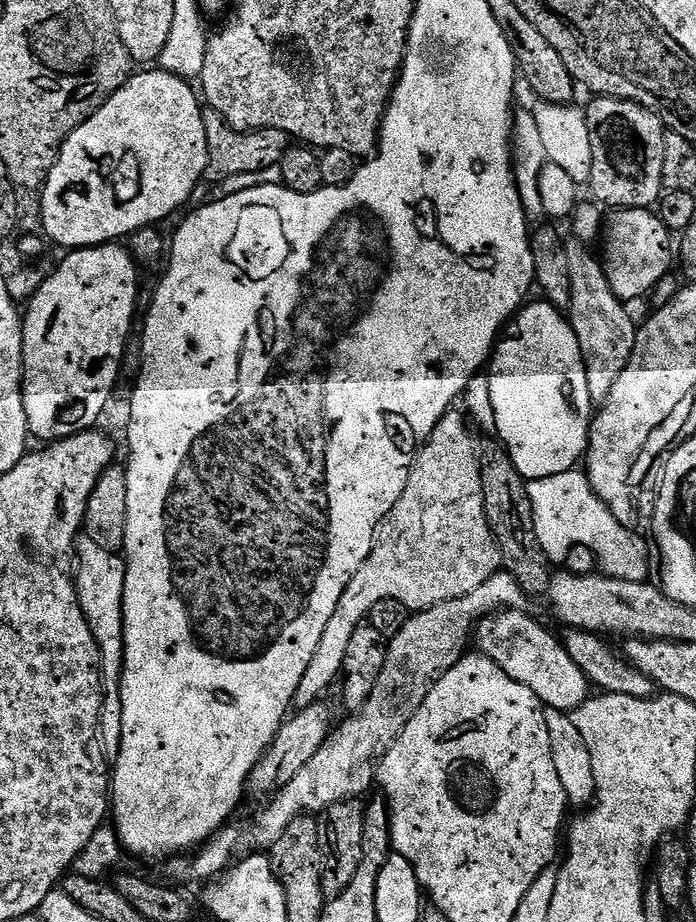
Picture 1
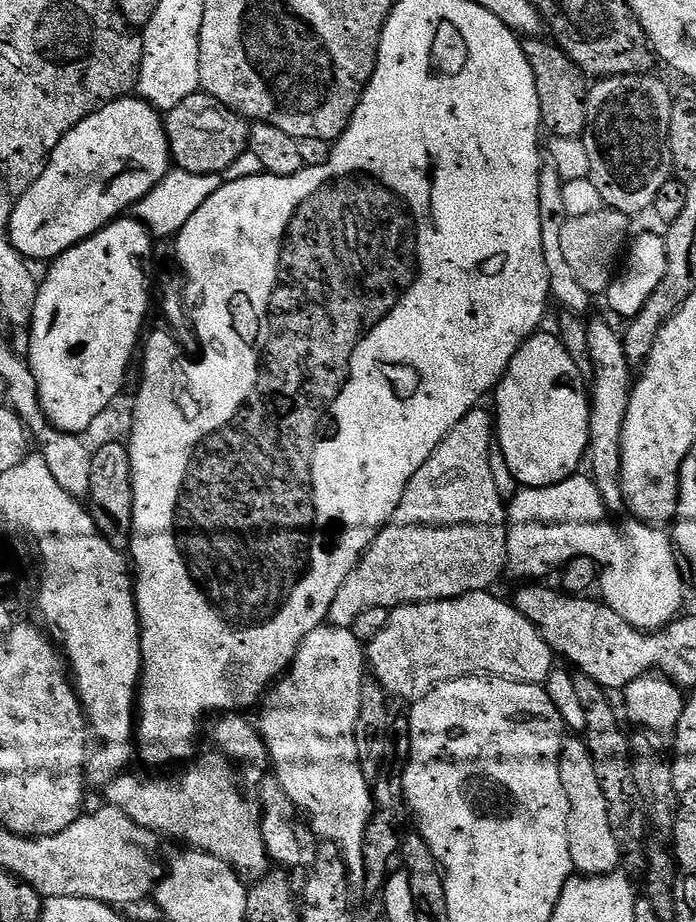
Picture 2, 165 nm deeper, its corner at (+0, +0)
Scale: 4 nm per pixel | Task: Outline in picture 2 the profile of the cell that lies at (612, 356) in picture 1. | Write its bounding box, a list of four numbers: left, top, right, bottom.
[587,321,634,513]

